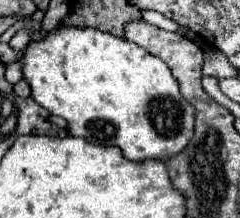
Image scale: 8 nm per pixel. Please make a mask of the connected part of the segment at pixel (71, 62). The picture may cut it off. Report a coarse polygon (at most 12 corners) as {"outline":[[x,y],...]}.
{"outline":[[109,32],[25,48],[35,102],[71,136],[169,160],[195,108],[169,66]]}

